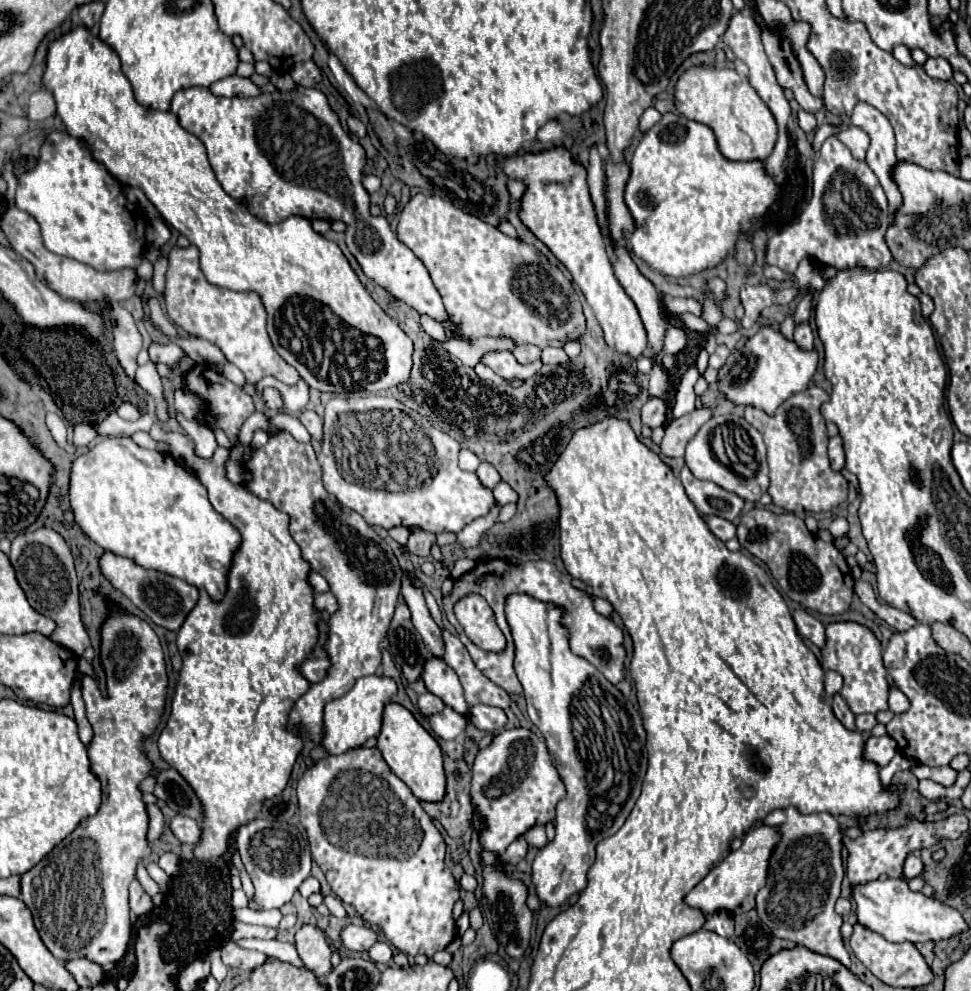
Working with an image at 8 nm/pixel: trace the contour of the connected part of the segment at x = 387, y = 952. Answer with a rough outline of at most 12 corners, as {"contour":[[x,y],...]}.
{"contour":[[378,941],[368,951],[373,962],[388,963],[391,947]]}

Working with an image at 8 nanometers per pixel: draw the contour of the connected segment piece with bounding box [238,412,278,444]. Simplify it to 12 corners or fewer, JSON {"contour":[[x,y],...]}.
{"contour":[[264,412],[242,424],[238,434],[242,444],[250,444],[256,430],[278,432]]}

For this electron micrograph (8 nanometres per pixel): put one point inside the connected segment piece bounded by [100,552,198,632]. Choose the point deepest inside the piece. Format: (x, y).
(166, 600)

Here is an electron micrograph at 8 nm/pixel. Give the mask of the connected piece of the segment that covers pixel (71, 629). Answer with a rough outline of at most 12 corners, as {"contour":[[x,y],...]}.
{"contour":[[50,528],[18,534],[8,554],[52,640],[82,656],[72,552]]}

